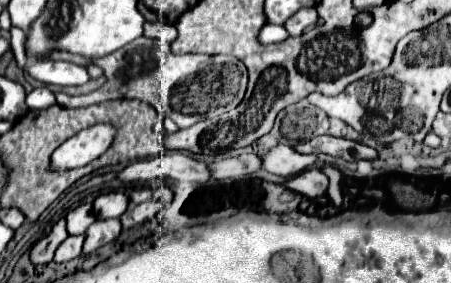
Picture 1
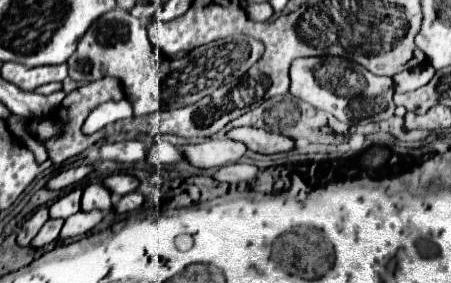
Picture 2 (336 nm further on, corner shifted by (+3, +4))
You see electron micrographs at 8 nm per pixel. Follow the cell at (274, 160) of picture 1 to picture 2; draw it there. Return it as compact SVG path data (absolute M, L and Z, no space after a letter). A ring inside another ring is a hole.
M214 136L202 144L184 146L184 156L198 168L222 168L226 164L236 164L246 150L248 148L242 142L230 140L226 136Z

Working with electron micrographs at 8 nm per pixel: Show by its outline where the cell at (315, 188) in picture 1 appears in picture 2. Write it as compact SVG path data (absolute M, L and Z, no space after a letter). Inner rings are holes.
M228 164L224 168L218 168L214 178L220 182L246 182L254 180L260 174L258 166L252 164Z

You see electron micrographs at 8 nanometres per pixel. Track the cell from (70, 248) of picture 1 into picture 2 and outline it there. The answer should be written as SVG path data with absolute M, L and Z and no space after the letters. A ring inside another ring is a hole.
M48 220L46 226L40 230L40 234L32 240L32 246L34 248L42 248L42 246L48 246L52 242L56 242L60 238L60 230L62 230L62 220Z

